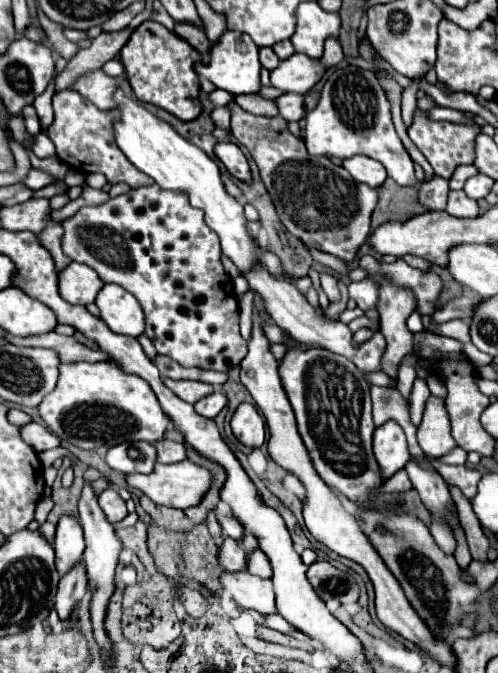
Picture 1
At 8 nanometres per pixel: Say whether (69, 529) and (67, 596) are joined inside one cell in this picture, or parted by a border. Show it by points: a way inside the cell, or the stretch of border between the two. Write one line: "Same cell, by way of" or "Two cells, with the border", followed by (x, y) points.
Two cells, with the border (60, 575), (68, 573), (68, 571), (71, 571), (76, 565), (79, 565), (81, 562)

